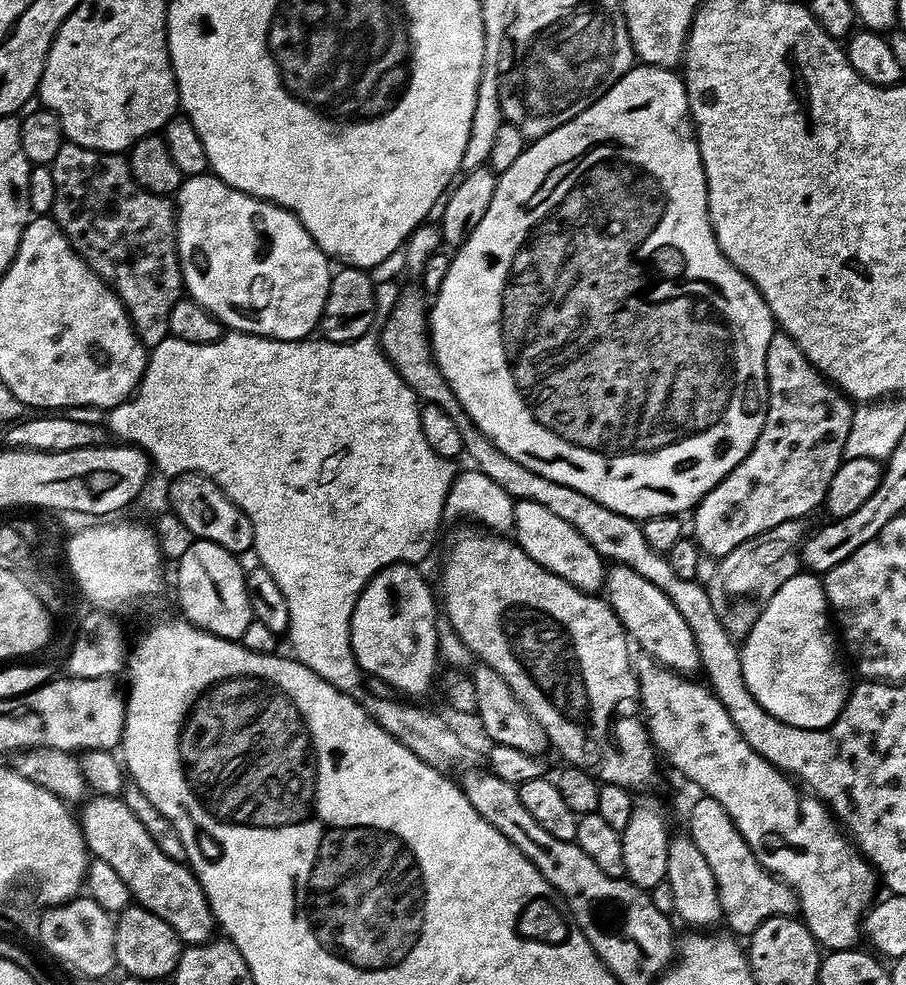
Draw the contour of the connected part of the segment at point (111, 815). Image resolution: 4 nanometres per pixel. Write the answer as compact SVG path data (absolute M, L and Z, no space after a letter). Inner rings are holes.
M93 795L83 801L80 810L78 819L84 835L84 845L88 847L89 853L95 859L108 863L118 873L118 878L122 878L122 882L126 882L126 886L132 891L133 901L139 907L158 914L158 918L162 918L162 922L166 922L174 930L181 945L205 944L207 940L213 939L212 928L217 927L217 922L212 916L208 899L195 872L187 863L174 858L166 858L166 854L162 854L162 850L158 850L156 836L149 828L142 826L142 822L138 822L138 818L134 818L134 810L130 810L130 806L126 806L120 796Z

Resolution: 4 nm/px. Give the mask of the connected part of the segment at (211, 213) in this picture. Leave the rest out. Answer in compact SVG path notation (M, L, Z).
M215 174L189 176L181 179L180 188L174 194L176 210L176 249L180 259L180 269L184 279L184 292L191 299L197 300L225 329L234 332L248 332L251 336L265 336L271 340L307 340L317 331L320 315L326 306L326 294L330 290L330 282L334 271L330 257L314 242L314 238L302 226L302 222L294 213L278 204L251 196L234 186L230 186Z

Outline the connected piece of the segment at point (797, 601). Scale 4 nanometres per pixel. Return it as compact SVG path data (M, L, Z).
M807 570L797 572L782 582L739 645L742 674L750 694L774 718L790 726L830 726L843 710L850 691L848 676L836 661L836 644L838 648L823 579Z

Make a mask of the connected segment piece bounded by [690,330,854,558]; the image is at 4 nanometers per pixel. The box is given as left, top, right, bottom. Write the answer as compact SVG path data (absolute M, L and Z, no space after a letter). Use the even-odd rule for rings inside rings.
M773 331L770 346L766 350L766 399L768 409L764 412L762 434L758 442L726 474L722 482L707 492L691 513L690 532L701 553L708 558L719 558L730 554L742 542L778 526L778 522L804 520L817 507L823 505L830 478L840 469L845 459L844 447L852 425L853 401L849 400L836 385L813 366L802 354L802 350L786 333Z

